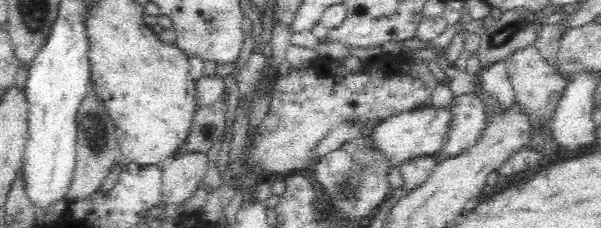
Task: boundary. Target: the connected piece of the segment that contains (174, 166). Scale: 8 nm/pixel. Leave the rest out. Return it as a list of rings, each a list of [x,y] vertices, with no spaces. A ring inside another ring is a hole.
[[[201,151],[182,154],[168,165],[161,167],[163,179],[162,203],[180,204],[201,190],[209,157]]]

